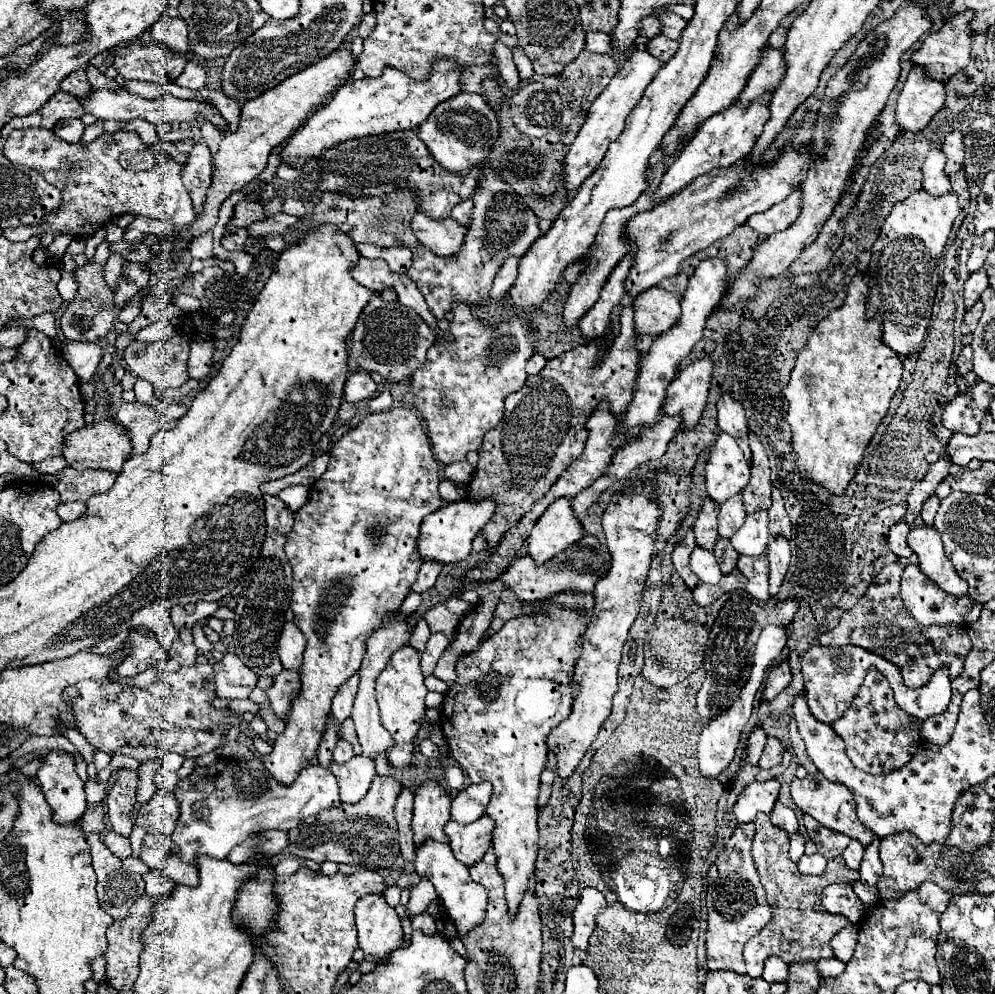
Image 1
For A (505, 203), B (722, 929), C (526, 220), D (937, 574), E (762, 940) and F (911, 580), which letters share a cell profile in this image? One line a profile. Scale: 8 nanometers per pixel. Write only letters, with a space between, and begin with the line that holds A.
A C
B
D
E
F

